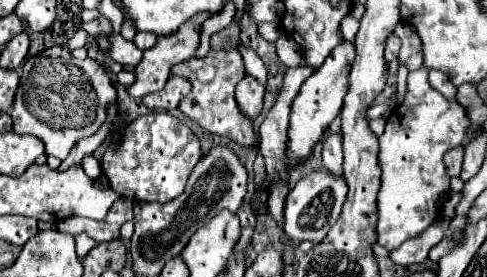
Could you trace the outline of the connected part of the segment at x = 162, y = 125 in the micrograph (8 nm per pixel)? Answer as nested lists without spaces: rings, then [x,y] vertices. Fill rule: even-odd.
[[[161,111],[131,121],[123,129],[123,141],[117,149],[105,151],[101,169],[119,197],[129,201],[167,203],[185,191],[185,183],[201,157],[203,153],[197,135],[177,117]]]

